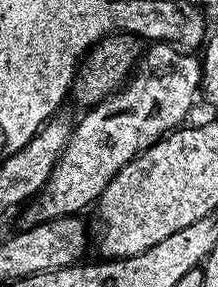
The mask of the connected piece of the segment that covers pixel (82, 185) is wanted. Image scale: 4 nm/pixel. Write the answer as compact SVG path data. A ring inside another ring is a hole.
M151 43L148 48L123 86L105 96L100 103L94 104L88 110L91 112L80 123L78 120L74 124L71 140L68 141L57 163L53 165L46 187L22 208L24 228L41 225L42 222L61 218L63 215L79 215L85 212L83 210L98 200L105 185L113 181L113 177L122 167L129 165L129 161L136 159L141 152L147 151L158 139L176 130L186 120L183 118L190 113L191 106L200 94L200 56L187 49L172 47L169 43Z

